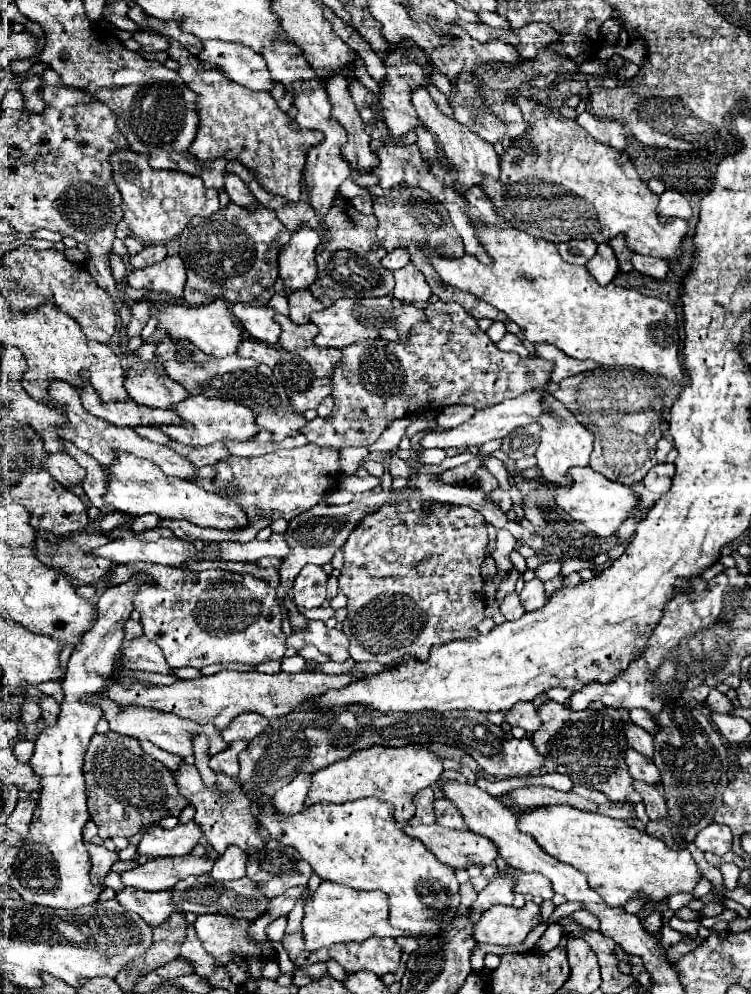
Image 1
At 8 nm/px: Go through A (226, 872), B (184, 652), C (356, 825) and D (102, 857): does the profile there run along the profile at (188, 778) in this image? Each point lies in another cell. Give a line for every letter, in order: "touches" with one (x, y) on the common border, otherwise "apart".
A: touches (237, 847)
B: apart
C: touches (256, 820)
D: apart

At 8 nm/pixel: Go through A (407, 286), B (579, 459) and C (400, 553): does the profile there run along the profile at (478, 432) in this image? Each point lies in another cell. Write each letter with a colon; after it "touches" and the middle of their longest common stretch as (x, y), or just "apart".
A: apart
B: touches (547, 405)
C: apart

